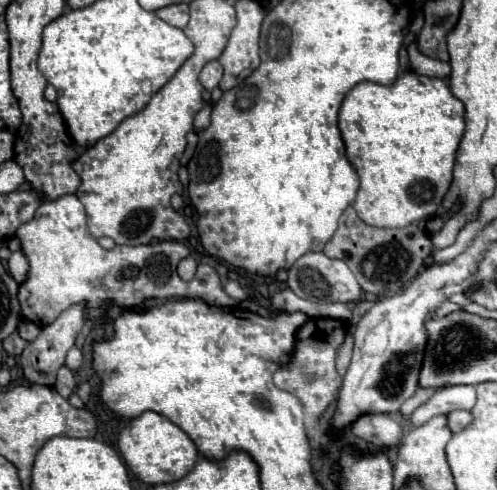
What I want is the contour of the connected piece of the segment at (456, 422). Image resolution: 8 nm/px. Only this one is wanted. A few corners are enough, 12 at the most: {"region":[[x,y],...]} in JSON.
{"region":[[450,411],[448,427],[452,433],[472,423],[470,411]]}

